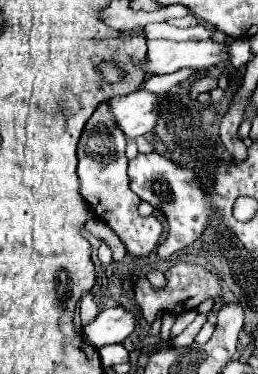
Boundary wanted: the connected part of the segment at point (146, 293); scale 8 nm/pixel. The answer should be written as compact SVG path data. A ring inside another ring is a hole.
M177 262L165 272L165 278L167 278L167 284L161 290L155 290L147 278L140 278L133 284L135 301L141 309L142 316L150 325L156 320L159 312L169 312L179 316L187 310L195 310L205 300L213 300L219 304L223 302L223 290L221 290L219 278L201 264Z

